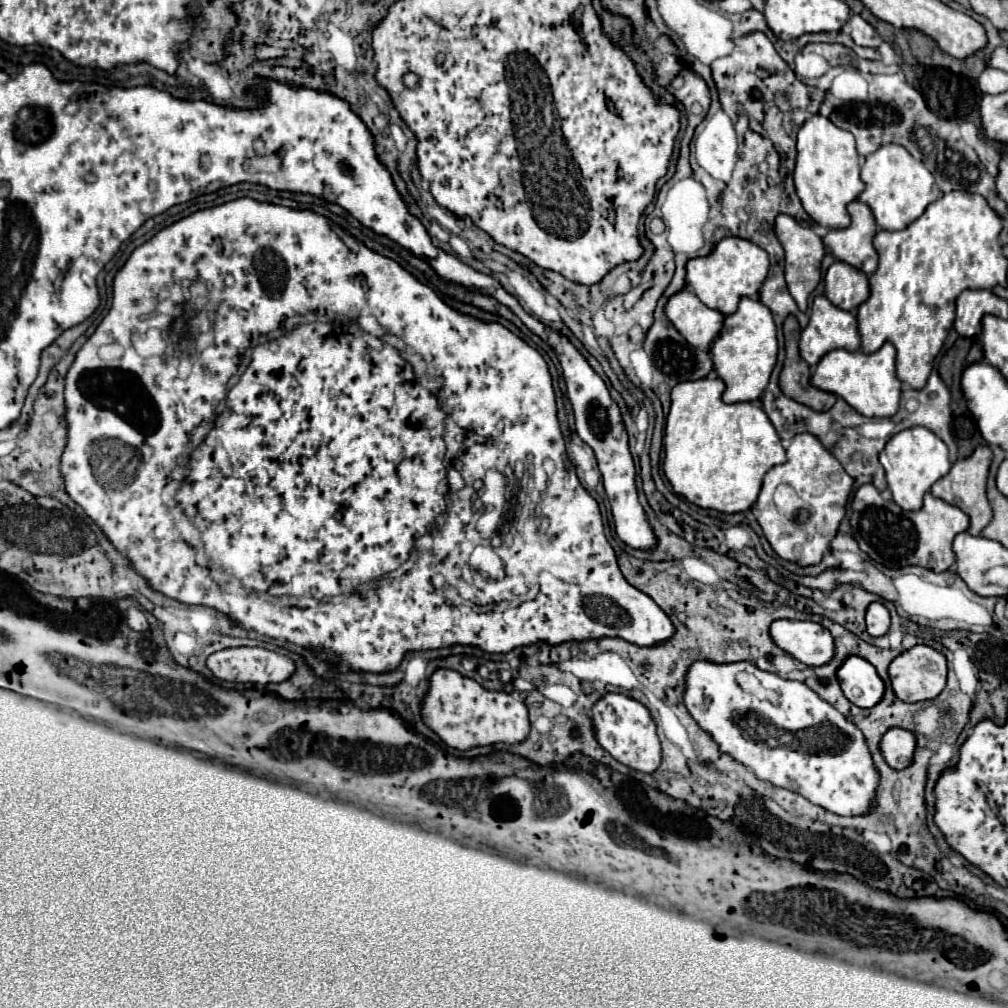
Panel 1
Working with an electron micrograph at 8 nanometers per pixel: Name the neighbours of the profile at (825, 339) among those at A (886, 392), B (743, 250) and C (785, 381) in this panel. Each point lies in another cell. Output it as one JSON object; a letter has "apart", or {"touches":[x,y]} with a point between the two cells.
{"A":{"touches":[830,351]},"B":"apart","C":{"touches":[799,352]}}

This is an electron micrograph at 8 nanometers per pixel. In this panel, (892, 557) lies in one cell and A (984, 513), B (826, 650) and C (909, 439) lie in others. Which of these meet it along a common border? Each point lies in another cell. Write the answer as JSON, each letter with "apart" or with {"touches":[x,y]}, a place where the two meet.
{"A":{"touches":[953,505]},"B":"apart","C":{"touches":[906,509]}}

